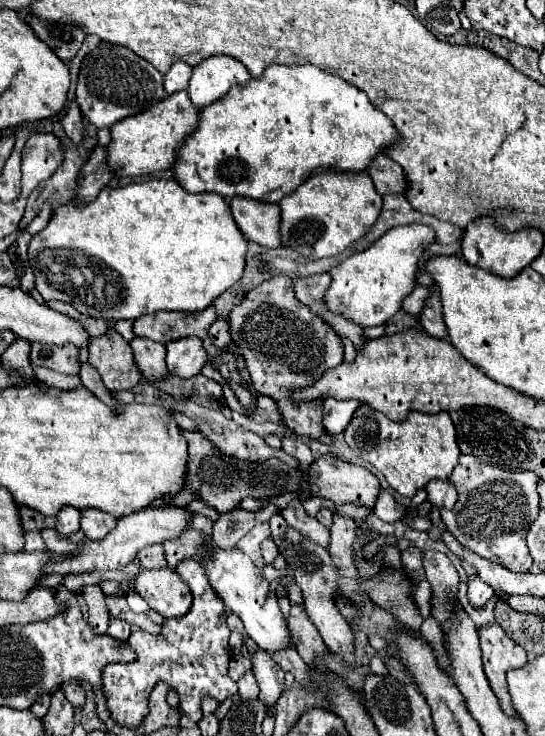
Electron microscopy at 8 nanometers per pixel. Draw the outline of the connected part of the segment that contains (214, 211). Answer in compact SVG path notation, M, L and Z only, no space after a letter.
M150 180L140 184L130 184L124 188L102 188L98 198L94 202L82 204L78 200L72 200L52 212L52 218L48 226L38 232L30 246L28 246L28 264L36 276L36 290L42 294L42 298L48 300L62 300L70 302L80 314L86 314L90 318L102 318L102 320L136 320L144 314L154 314L158 310L178 310L178 312L202 312L206 310L224 290L228 290L244 270L244 256L246 256L246 238L238 230L230 208L226 200L218 194L190 194L186 192L176 180Z

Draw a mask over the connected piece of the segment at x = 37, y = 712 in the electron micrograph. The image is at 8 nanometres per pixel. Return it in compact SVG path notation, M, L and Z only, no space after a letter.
M44 694L30 710L32 710L32 714L34 714L38 720L42 720L44 714L48 712L48 706L50 706L50 694Z

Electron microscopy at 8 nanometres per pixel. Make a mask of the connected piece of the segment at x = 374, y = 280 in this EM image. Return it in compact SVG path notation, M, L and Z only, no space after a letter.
M424 224L390 228L382 238L362 252L352 254L330 270L332 282L326 290L326 308L342 318L350 318L362 328L380 326L400 310L400 302L414 290L416 264L420 252L434 242L434 230Z

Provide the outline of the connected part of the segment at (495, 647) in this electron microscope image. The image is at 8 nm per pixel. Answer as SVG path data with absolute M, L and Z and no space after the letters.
M496 622L480 626L478 636L480 636L484 672L490 682L490 688L496 694L504 714L516 716L506 688L506 672L510 668L522 668L526 664L526 650L512 638L508 638L502 626Z

